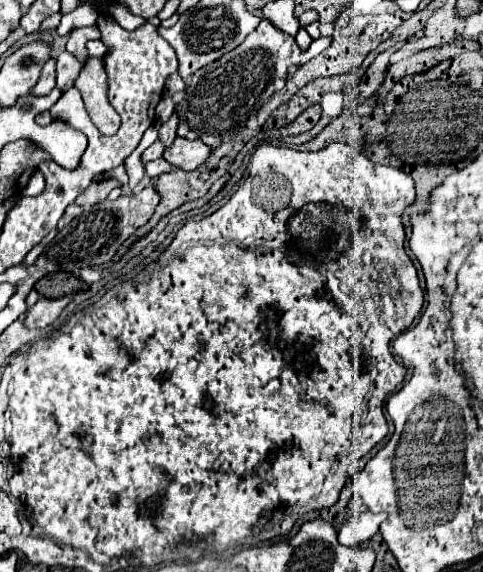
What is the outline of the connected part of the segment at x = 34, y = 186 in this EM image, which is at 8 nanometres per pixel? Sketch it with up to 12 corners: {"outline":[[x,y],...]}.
{"outline":[[36,172],[36,178],[28,182],[26,194],[44,192],[44,174]]}

